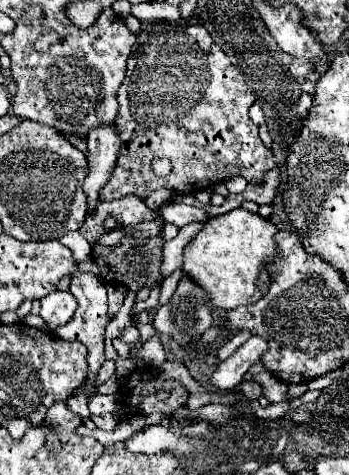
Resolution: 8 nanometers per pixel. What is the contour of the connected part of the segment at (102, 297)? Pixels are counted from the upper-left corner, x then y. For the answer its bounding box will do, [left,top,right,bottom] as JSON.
[56,269,108,381]

